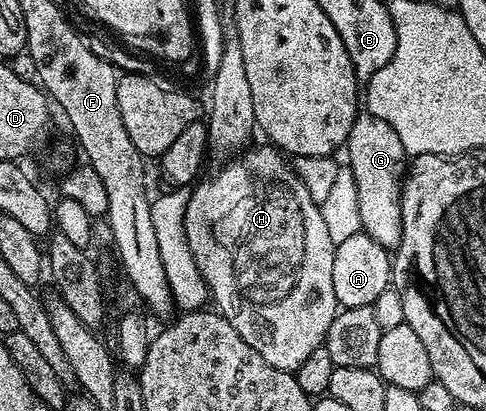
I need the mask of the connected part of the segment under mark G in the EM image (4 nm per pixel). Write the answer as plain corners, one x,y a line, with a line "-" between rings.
368,110
358,111
351,126
347,141
349,166
358,187
359,218
361,231
365,232
379,246
395,250
403,234
403,214
401,213
401,189
407,171
407,153
399,134
383,118
375,118

